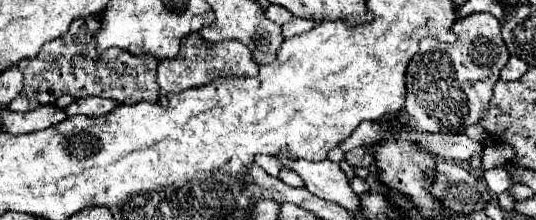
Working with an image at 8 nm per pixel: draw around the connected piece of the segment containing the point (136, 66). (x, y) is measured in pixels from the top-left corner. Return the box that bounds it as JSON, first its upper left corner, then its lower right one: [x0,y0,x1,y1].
[17,18,159,104]

